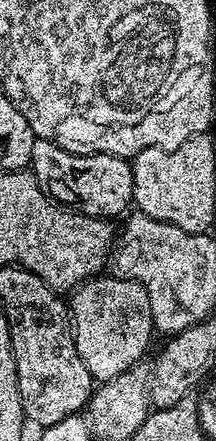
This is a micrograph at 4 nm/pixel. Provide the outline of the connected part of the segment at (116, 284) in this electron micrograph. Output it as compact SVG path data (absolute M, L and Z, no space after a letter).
M95 276L83 282L68 298L74 347L80 360L84 360L84 368L88 368L91 379L98 384L139 365L143 361L142 353L150 346L150 334L155 333L148 292L129 278L106 277Z

